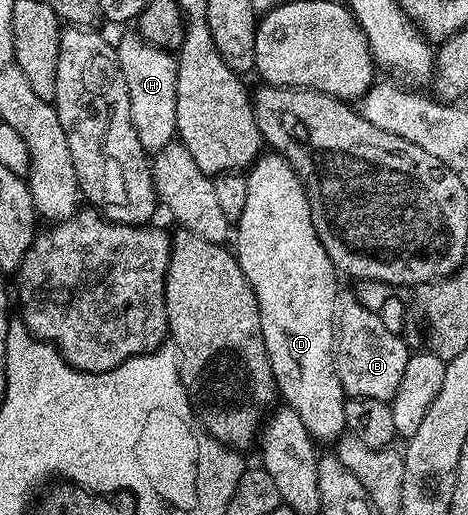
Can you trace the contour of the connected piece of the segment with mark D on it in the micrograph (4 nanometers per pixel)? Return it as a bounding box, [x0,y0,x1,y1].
[236,152,347,443]

